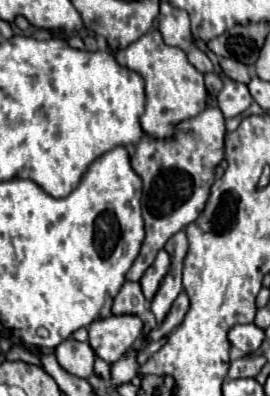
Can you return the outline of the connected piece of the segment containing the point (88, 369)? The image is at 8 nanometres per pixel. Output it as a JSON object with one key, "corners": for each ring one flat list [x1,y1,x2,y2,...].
{"corners":[[68,338,54,348,54,354,60,366,74,376,88,378,94,372,94,352,88,342,78,342,74,338]]}

